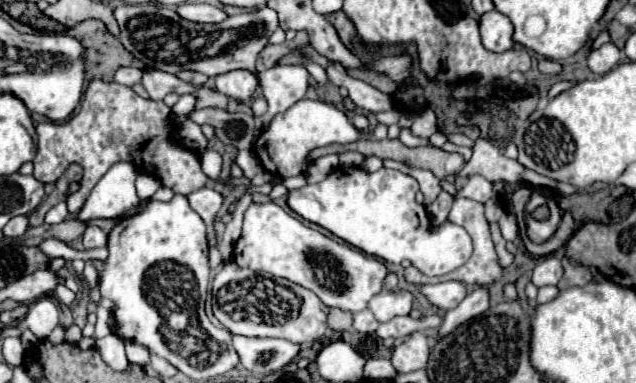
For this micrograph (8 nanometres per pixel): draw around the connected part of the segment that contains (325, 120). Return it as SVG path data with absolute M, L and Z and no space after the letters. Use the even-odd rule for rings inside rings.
M301 99L285 113L279 113L271 119L267 129L263 129L259 139L255 141L255 153L265 171L279 177L295 177L295 175L303 175L311 165L309 153L313 149L331 143L353 143L359 137L361 133L349 123L347 115L335 105L313 101L313 99Z

